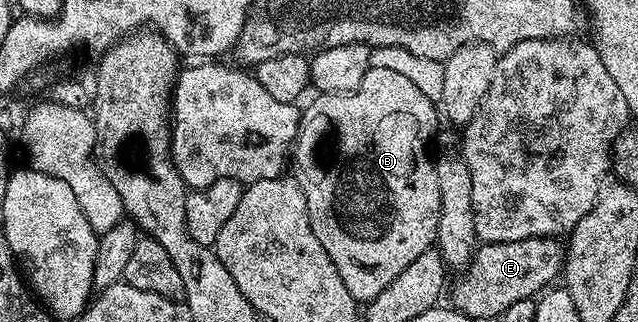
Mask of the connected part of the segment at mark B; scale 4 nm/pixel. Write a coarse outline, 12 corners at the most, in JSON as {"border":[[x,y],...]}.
{"border":[[369,68],[302,111],[293,176],[372,302],[439,233],[436,103]]}

